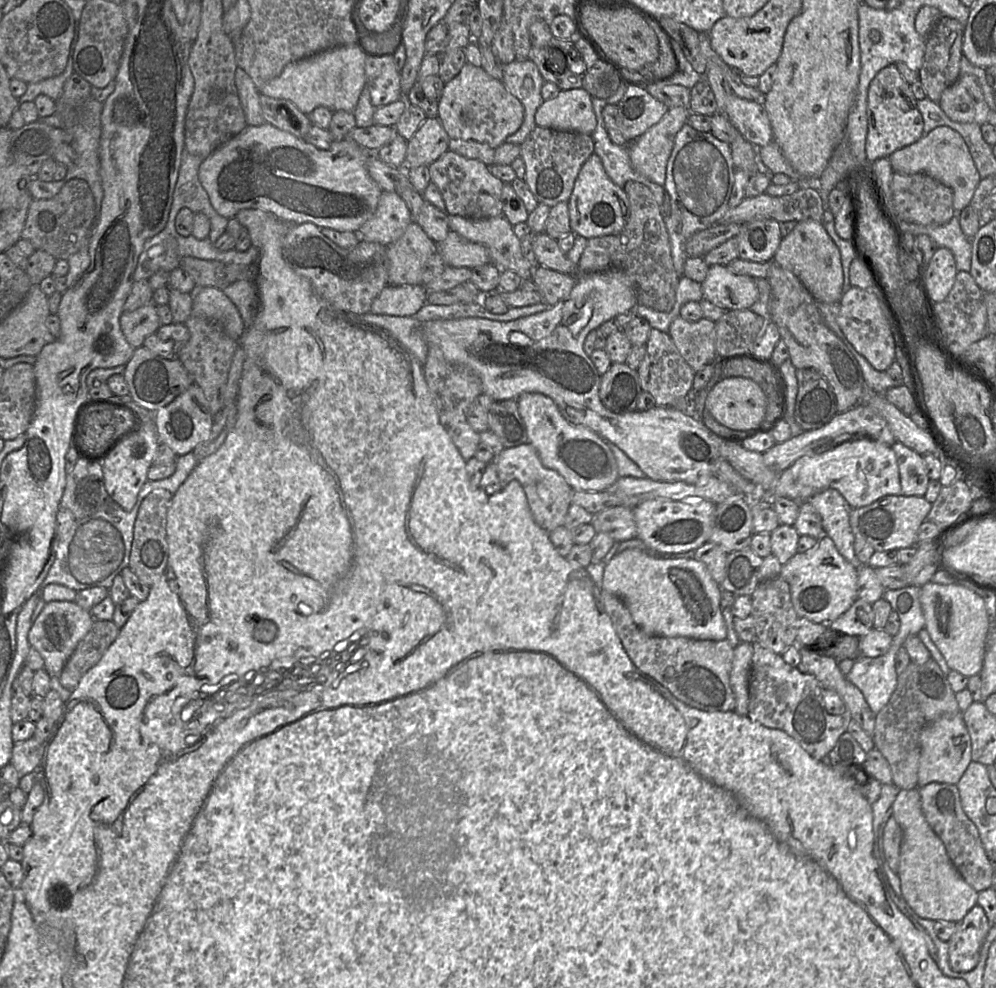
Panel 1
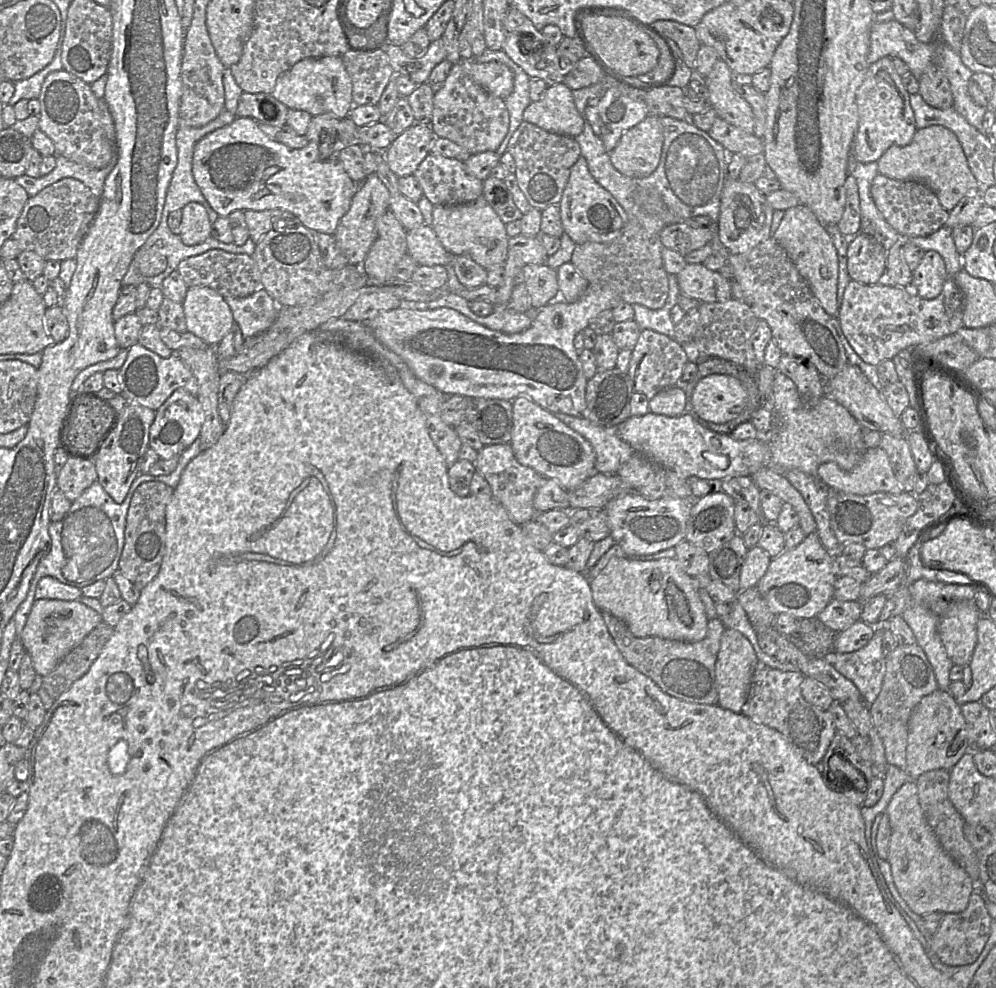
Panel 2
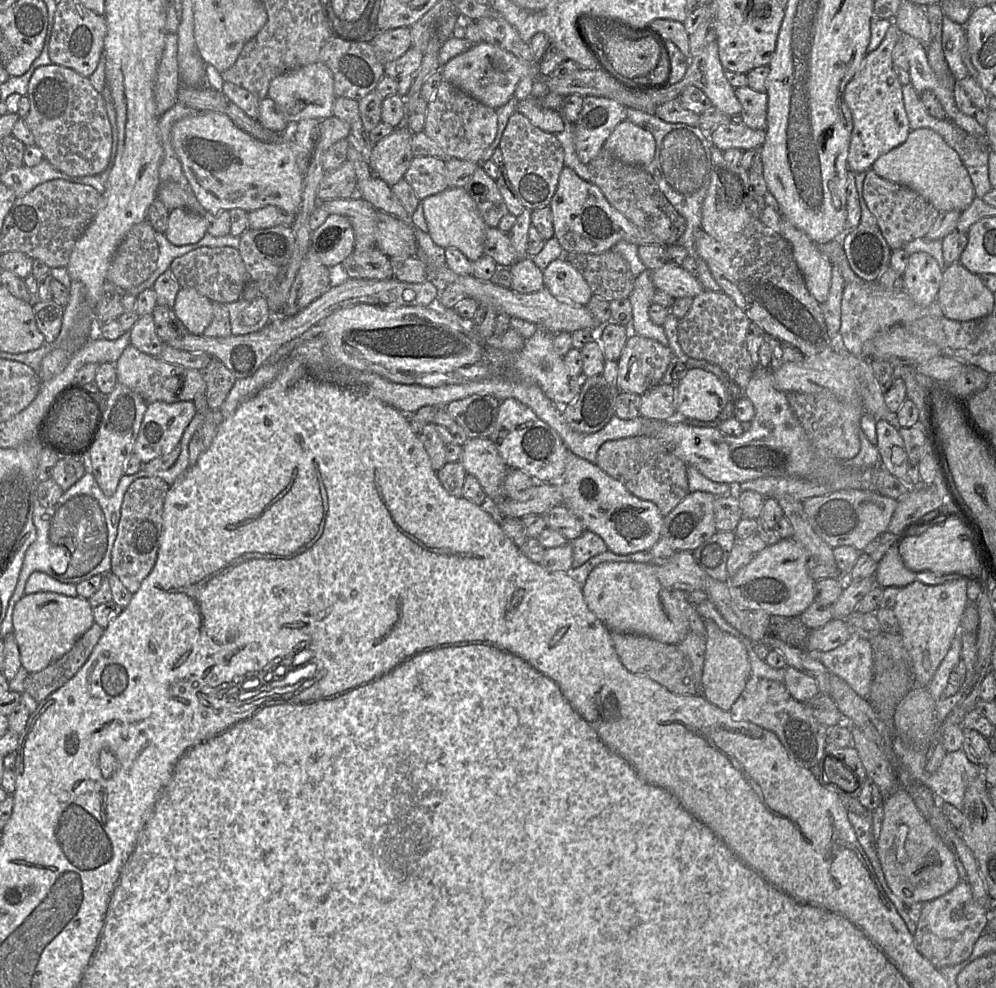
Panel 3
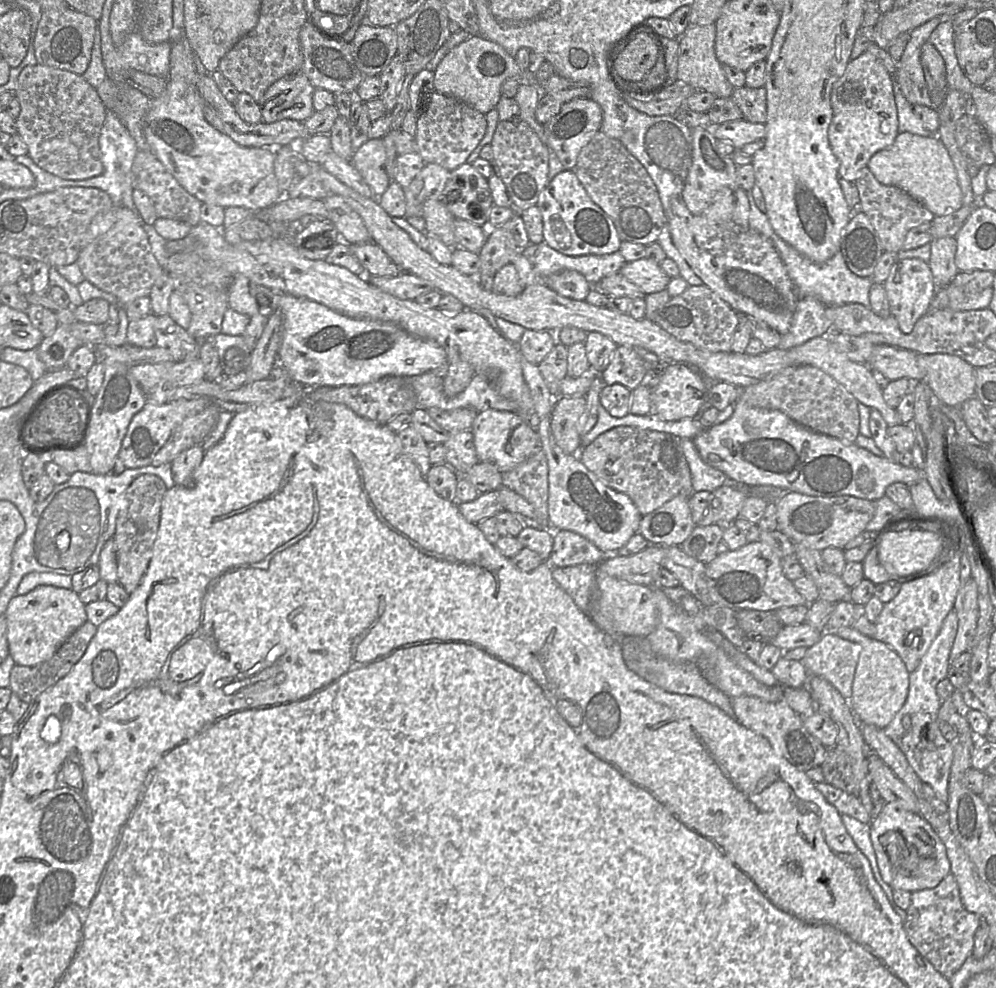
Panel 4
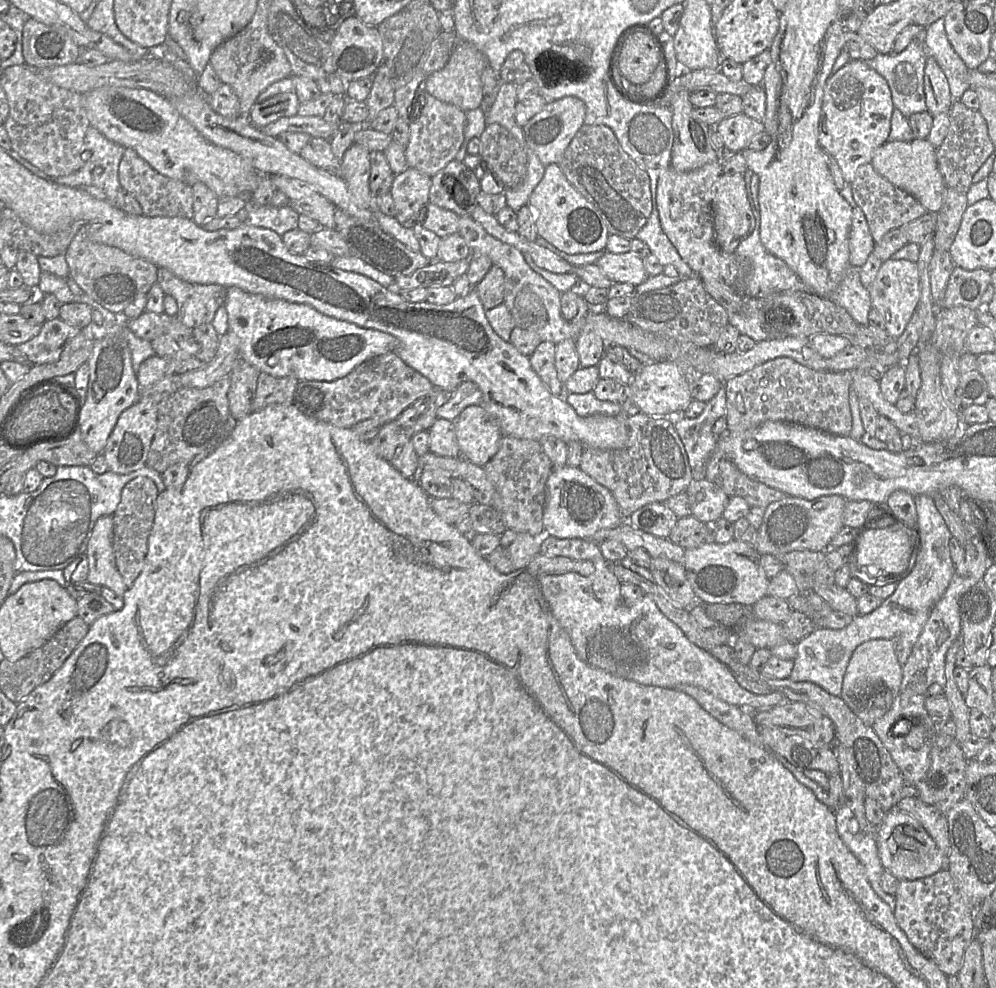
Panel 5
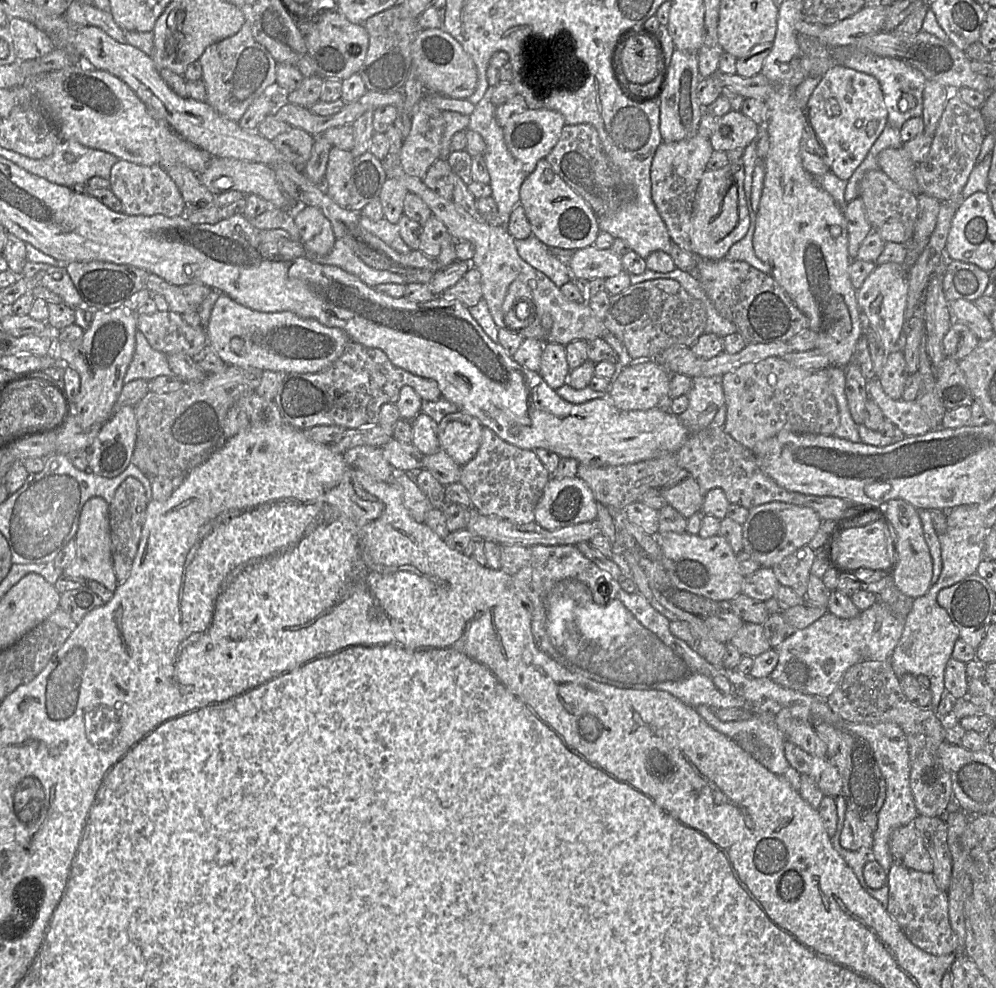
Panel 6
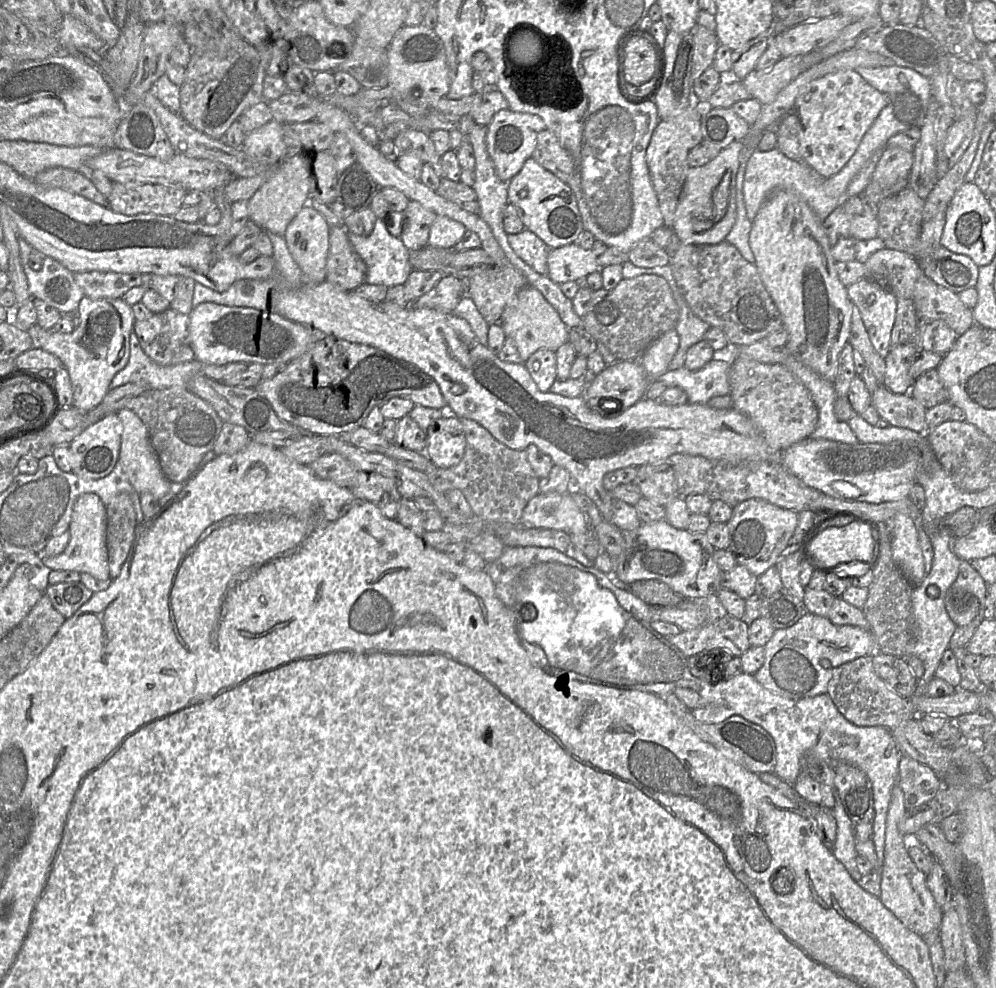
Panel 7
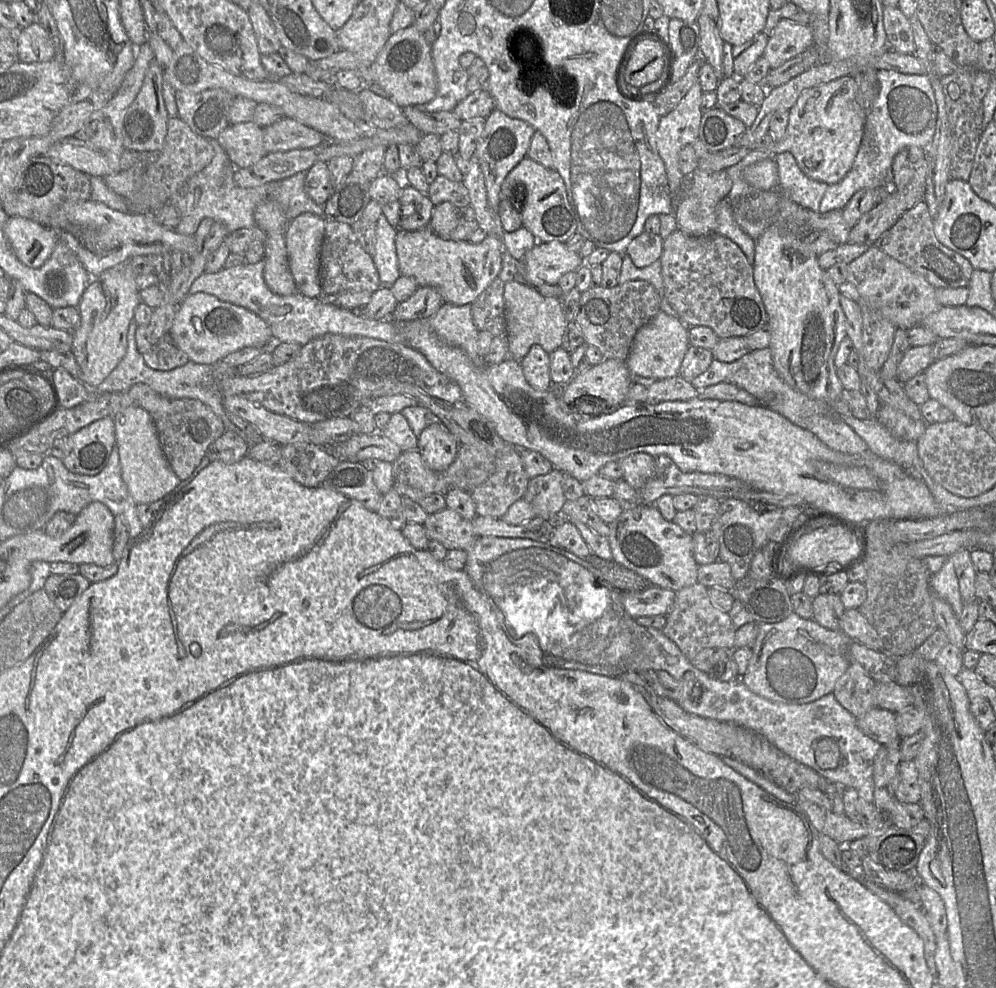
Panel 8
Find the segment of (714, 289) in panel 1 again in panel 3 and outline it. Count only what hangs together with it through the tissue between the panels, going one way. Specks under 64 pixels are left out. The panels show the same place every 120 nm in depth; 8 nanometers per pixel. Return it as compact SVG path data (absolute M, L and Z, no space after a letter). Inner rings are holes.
M666 263L661 268L652 270L651 281L657 290L675 299L693 299L705 290L693 273L675 263Z

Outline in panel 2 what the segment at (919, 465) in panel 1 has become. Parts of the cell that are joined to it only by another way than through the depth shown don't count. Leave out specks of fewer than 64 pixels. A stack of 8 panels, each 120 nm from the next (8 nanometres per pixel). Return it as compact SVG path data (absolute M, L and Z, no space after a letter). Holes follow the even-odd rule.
M882 434L879 447L887 453L894 475L904 492L914 493L917 467L906 437Z

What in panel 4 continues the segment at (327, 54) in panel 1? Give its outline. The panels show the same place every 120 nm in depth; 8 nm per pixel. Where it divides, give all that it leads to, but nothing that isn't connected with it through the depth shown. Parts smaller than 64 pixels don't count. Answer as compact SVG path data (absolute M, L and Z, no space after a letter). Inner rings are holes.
M300 71L278 79L265 91L258 101L261 107L262 122L273 123L283 119L304 121L315 111L313 107L313 93L315 87Z

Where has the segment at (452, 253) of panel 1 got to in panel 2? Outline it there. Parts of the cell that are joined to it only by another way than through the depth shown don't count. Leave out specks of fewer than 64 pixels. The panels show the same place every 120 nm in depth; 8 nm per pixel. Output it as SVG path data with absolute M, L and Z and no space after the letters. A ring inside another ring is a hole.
M431 226L407 230L406 242L407 254L419 265L447 267L455 256L443 247Z

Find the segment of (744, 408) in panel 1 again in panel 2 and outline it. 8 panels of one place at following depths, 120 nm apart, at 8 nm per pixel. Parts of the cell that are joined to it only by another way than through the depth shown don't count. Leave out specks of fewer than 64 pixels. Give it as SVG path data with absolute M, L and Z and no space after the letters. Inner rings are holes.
M714 374L694 381L692 405L703 420L716 424L727 423L746 406L748 391L735 377Z

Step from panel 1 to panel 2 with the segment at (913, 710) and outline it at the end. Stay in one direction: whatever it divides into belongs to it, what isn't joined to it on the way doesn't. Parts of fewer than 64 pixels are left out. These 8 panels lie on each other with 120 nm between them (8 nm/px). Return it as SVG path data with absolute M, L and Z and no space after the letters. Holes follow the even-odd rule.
M916 643L898 645L886 655L886 672L876 700L869 705L872 721L882 739L887 765L907 769L908 722L923 697L939 689L933 668L923 649Z

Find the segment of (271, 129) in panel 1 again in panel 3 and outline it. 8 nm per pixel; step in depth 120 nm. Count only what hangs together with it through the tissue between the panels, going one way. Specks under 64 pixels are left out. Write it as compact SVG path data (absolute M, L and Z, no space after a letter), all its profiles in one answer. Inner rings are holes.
M204 111L176 121L172 126L171 139L195 197L208 212L217 214L234 208L251 212L265 206L277 206L294 216L298 213L302 203L303 180L291 137L265 142L239 128L228 115Z

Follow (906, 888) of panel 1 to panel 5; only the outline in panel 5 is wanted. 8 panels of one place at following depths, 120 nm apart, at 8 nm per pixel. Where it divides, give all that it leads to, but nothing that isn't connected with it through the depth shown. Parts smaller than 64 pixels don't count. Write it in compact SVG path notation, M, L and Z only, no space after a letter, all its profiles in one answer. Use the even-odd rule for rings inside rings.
M897 807L889 810L881 824L875 828L881 864L884 870L897 879L917 880L926 878L946 868L947 857L920 822L905 811Z

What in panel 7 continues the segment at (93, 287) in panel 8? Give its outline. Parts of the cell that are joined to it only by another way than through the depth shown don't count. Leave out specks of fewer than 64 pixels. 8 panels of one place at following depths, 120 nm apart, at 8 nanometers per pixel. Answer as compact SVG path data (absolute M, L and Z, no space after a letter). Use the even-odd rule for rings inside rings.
M83 296L78 307L80 322L73 332L59 333L38 324L29 327L26 332L32 338L34 347L58 357L68 370L73 388L72 407L90 411L102 402L114 376L128 363L130 334L136 320L132 306L122 298L91 299Z

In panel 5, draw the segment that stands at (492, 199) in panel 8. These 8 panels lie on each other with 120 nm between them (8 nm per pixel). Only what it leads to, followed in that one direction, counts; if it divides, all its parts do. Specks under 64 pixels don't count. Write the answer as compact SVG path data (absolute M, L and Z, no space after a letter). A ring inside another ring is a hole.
M572 96L548 102L523 127L525 143L544 166L558 164L569 143L584 125L586 108L580 99Z

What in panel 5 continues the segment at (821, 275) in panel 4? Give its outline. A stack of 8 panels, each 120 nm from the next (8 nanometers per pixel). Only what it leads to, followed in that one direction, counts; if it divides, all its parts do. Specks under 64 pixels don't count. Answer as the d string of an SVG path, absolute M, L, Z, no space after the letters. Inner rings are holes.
M748 195L747 200L755 224L752 232L739 243L734 251L734 254L739 258L740 265L744 268L742 283L735 289L754 298L764 298L768 295L790 290L807 290L798 276L782 259L772 255L764 248L760 240L760 212L752 206L752 197ZM850 267L829 299L846 309L859 325L868 325L871 299L867 287L861 283L858 268Z

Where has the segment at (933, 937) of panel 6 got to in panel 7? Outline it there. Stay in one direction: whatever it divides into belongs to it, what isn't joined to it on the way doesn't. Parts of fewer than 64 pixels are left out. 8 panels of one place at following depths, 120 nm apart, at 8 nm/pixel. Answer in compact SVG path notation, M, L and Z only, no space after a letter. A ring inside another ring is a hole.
M897 783L891 791L886 818L884 862L880 870L882 876L880 900L908 929L924 936L930 932L939 932L944 911L927 887L927 874L918 869L910 858L907 837L898 828L898 823L906 810L903 790Z

